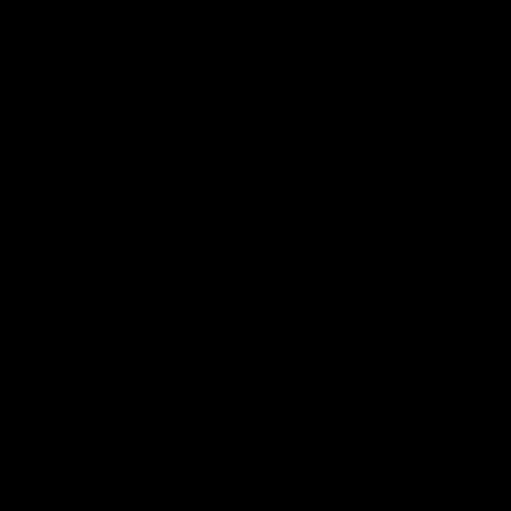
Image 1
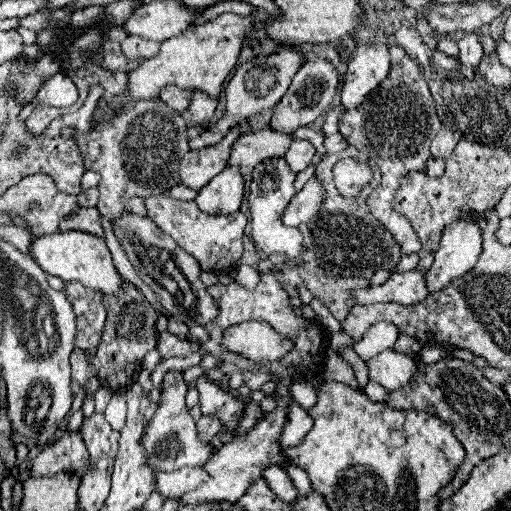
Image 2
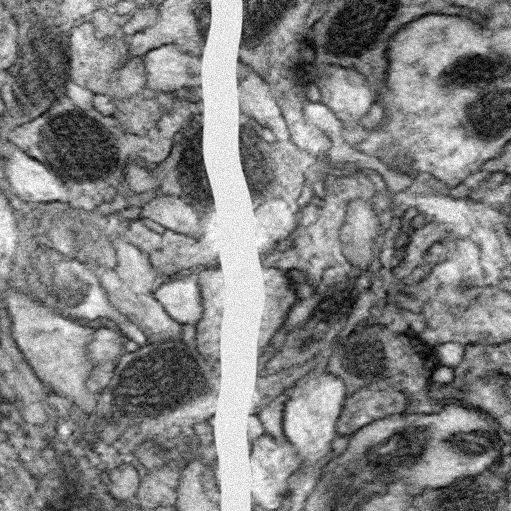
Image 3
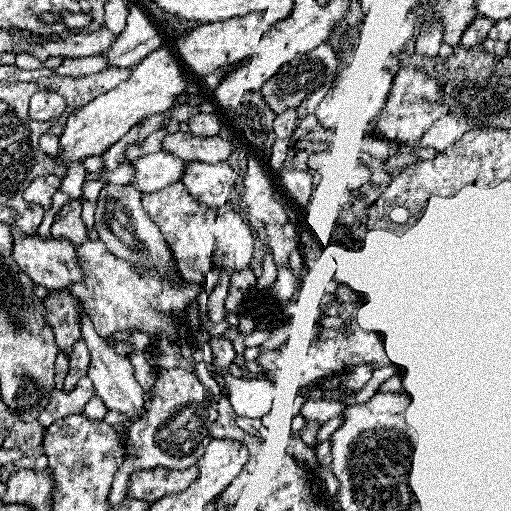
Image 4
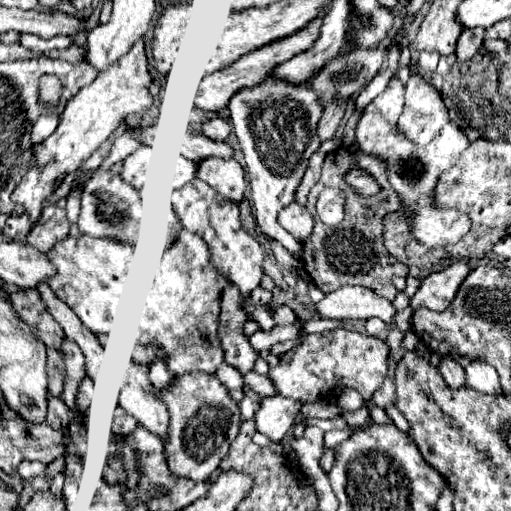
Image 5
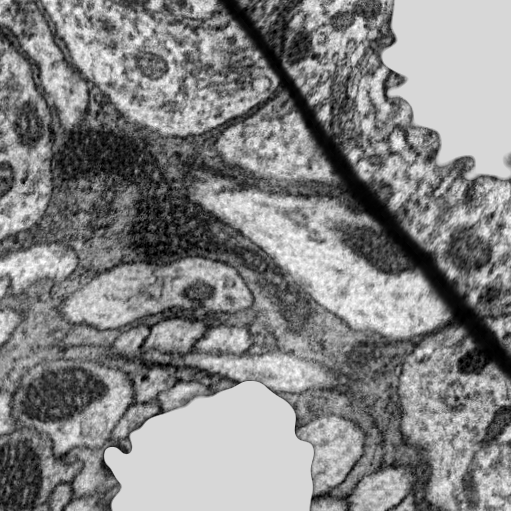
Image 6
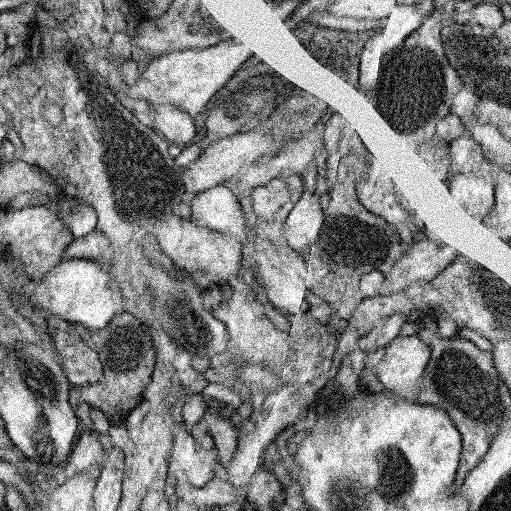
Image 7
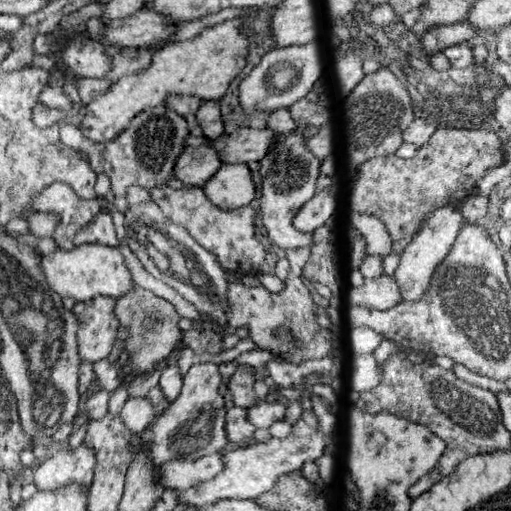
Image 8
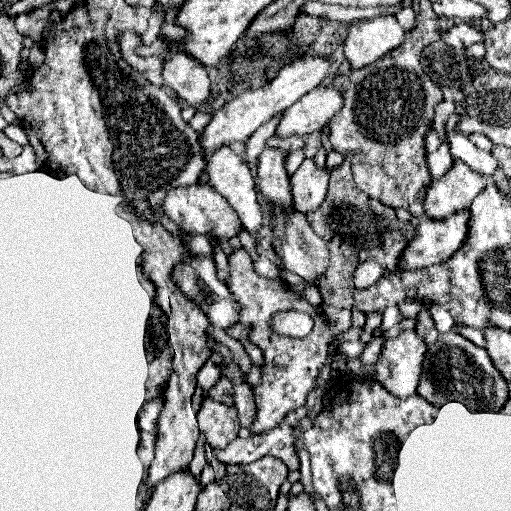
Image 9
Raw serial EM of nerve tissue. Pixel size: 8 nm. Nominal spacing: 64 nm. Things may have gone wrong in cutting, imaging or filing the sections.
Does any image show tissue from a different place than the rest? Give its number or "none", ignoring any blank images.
6

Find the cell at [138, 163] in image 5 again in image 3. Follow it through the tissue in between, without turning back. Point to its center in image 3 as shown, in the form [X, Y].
[149, 314]

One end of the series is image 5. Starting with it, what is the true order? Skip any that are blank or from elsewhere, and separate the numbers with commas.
5, 4, 8, 2, 3, 7, 9

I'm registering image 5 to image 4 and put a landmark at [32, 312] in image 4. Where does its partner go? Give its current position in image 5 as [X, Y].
[11, 310]

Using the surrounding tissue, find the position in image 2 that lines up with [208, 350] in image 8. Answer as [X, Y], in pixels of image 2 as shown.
[176, 354]

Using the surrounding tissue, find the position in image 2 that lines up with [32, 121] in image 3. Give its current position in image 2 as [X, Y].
[424, 81]

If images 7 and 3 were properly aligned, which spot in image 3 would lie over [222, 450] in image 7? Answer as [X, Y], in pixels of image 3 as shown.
[438, 233]

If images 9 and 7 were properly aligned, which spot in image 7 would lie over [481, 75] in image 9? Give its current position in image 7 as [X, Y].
[498, 57]

